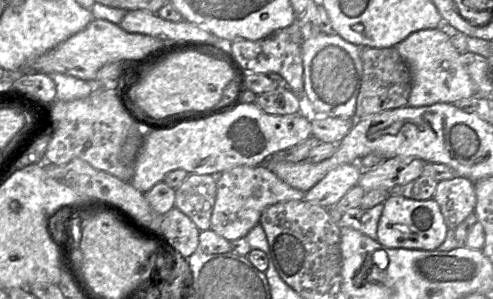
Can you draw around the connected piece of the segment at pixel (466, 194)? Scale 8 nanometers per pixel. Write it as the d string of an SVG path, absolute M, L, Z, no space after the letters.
M465 177L441 180L432 198L438 203L448 229L455 230L474 213L475 183Z

